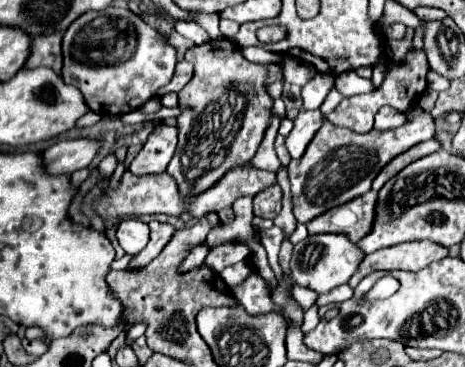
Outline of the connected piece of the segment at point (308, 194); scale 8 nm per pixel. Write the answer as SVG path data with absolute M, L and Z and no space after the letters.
M333 85L331 91L320 107L324 115L323 127L315 133L313 141L307 145L301 159L291 159L287 165L289 181L291 181L291 203L293 215L299 223L307 223L313 217L321 215L323 211L343 205L371 189L375 175L399 153L411 149L413 145L433 139L435 137L435 123L429 113L417 115L413 121L391 129L391 131L377 131L371 129L369 133L355 133L347 127L337 127L327 121L327 114L333 111L344 99L343 93L337 91Z

